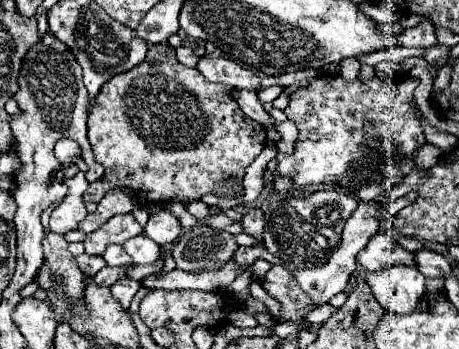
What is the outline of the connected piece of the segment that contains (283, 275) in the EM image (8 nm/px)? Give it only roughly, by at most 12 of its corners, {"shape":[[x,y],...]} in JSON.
{"shape":[[273,266],[261,286],[287,322],[315,308],[293,274]]}

